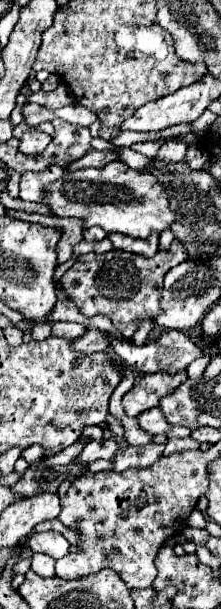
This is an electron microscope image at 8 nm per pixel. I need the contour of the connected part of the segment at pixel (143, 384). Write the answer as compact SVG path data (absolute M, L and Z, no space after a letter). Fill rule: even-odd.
M186 370L179 373L151 373L143 375L129 393L123 397L123 409L129 417L143 413L143 409L159 407L159 397L163 393L171 393L175 385L181 385L188 378Z

